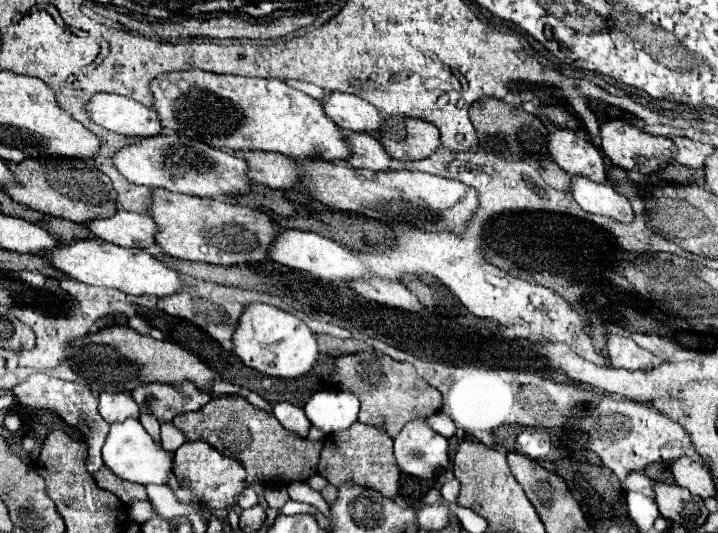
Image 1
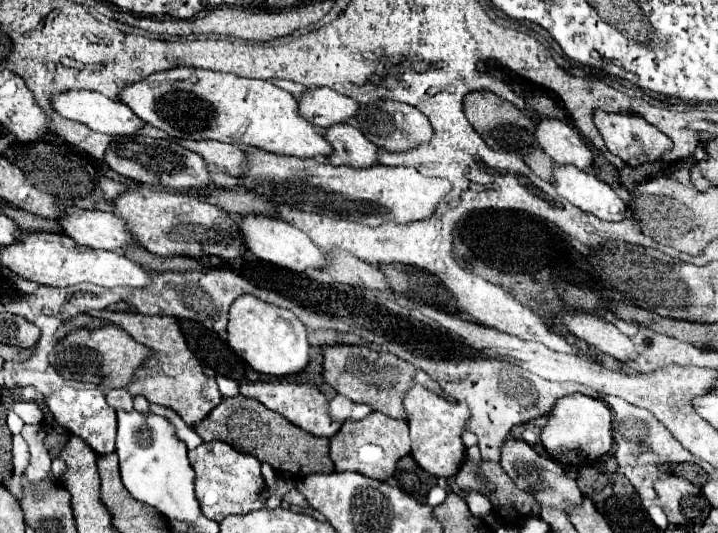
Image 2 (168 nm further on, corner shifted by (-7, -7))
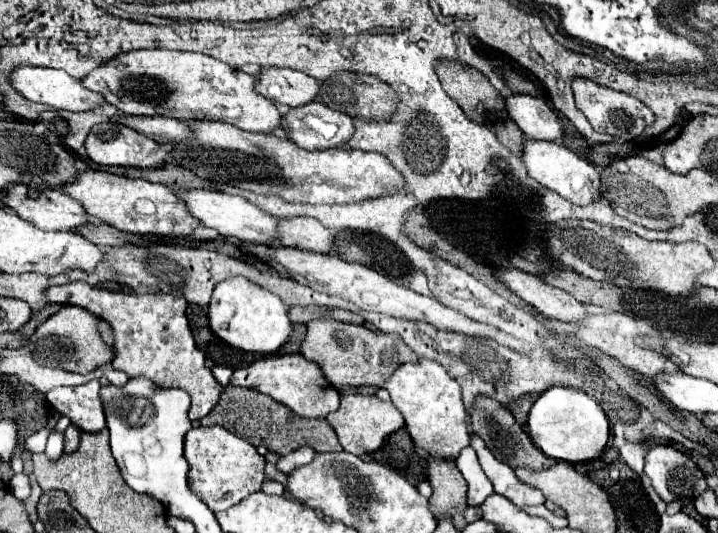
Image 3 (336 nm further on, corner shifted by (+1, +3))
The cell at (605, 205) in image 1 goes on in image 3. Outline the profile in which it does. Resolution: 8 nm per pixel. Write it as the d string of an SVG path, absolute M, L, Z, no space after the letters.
M526 139L522 145L520 155L528 175L536 179L540 185L544 185L550 191L556 191L564 199L576 203L576 205L588 205L600 199L600 175L592 163L572 153L568 147L554 143L554 141L534 141Z

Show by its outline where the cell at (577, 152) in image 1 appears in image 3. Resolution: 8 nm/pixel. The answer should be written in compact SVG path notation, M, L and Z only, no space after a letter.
M514 93L506 97L506 107L510 119L520 127L526 137L560 143L562 125L558 123L556 113L548 107L544 97Z

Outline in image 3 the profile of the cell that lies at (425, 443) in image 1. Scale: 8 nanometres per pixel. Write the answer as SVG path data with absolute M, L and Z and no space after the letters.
M420 357L416 363L402 363L384 383L392 403L402 413L412 441L426 453L440 457L458 457L470 445L470 431L466 425L466 409L462 403L460 385L448 377L444 367L432 359Z

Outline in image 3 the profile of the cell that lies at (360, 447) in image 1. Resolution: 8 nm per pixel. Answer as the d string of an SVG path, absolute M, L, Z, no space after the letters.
M360 393L342 395L340 409L336 413L330 413L326 421L334 427L344 451L354 455L374 453L390 433L404 427L402 413L390 401L382 401L376 395L360 395Z

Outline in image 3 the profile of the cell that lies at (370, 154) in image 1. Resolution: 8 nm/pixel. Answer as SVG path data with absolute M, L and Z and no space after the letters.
M322 101L294 107L282 117L286 137L304 149L342 147L354 133L354 123L342 111L334 111Z

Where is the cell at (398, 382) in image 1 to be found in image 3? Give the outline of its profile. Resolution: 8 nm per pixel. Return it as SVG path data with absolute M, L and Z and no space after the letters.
M314 319L310 321L306 337L302 341L302 355L320 365L324 377L334 387L362 387L374 385L382 387L384 379L402 363L416 361L416 353L402 341L396 333L376 333L364 325L342 323L336 319Z

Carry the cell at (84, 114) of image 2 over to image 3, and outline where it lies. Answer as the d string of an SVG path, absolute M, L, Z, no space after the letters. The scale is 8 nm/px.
M32 65L16 67L10 73L10 83L26 99L36 101L36 103L44 103L44 105L54 107L54 109L88 111L88 109L94 109L94 107L98 107L98 105L104 103L104 97L100 93L84 89L80 85L80 81L74 79L74 77L70 77L66 71L58 71L58 69L50 69L50 67L32 67Z

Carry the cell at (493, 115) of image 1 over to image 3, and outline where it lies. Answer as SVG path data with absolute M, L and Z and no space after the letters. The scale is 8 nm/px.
M440 59L440 61L436 61L434 69L436 69L438 77L440 77L440 83L442 83L444 91L464 109L464 113L472 121L490 127L490 125L494 125L498 121L506 121L508 119L508 111L506 111L504 99L500 97L500 93L490 85L490 81L480 71L472 69L466 63L452 61L452 59Z

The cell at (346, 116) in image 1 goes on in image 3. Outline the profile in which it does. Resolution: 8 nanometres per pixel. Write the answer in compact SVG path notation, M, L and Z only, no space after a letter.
M264 67L256 75L254 91L264 95L274 103L282 103L288 107L300 107L316 99L320 93L318 81L302 71L286 69L286 67Z

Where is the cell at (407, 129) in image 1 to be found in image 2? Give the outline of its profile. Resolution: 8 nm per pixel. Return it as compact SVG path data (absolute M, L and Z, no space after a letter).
M378 101L360 105L360 113L356 115L356 123L360 131L376 145L390 153L402 153L410 151L414 147L420 147L422 143L428 143L434 137L434 129L430 127L430 121L426 115L422 115L416 107L406 103L394 103L394 101Z

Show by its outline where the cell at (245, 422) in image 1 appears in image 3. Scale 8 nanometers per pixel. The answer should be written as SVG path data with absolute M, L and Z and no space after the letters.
M226 387L226 391L220 395L218 405L200 419L200 425L220 425L228 431L236 429L236 435L246 439L254 447L264 445L268 451L276 451L280 455L286 455L302 445L314 447L316 453L342 451L342 445L338 443L338 437L326 419L298 417L296 413L290 413L290 409L286 409L284 405L278 405L278 401L274 401L272 397L246 387Z

